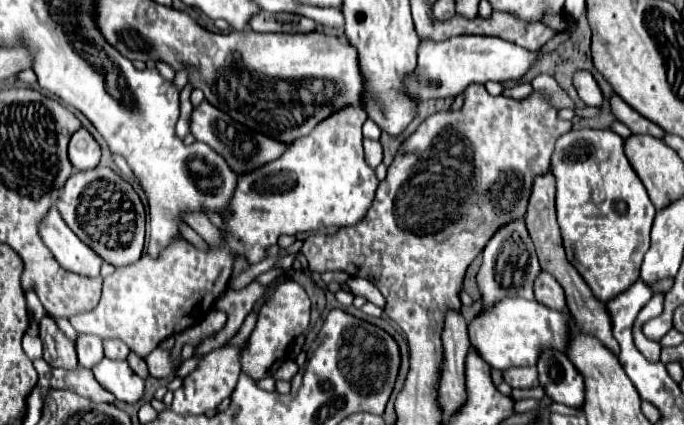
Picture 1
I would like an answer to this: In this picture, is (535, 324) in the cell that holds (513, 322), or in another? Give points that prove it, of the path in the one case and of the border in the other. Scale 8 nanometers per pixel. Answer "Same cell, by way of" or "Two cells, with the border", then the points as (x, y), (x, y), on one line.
Same cell, by way of (524, 323)

